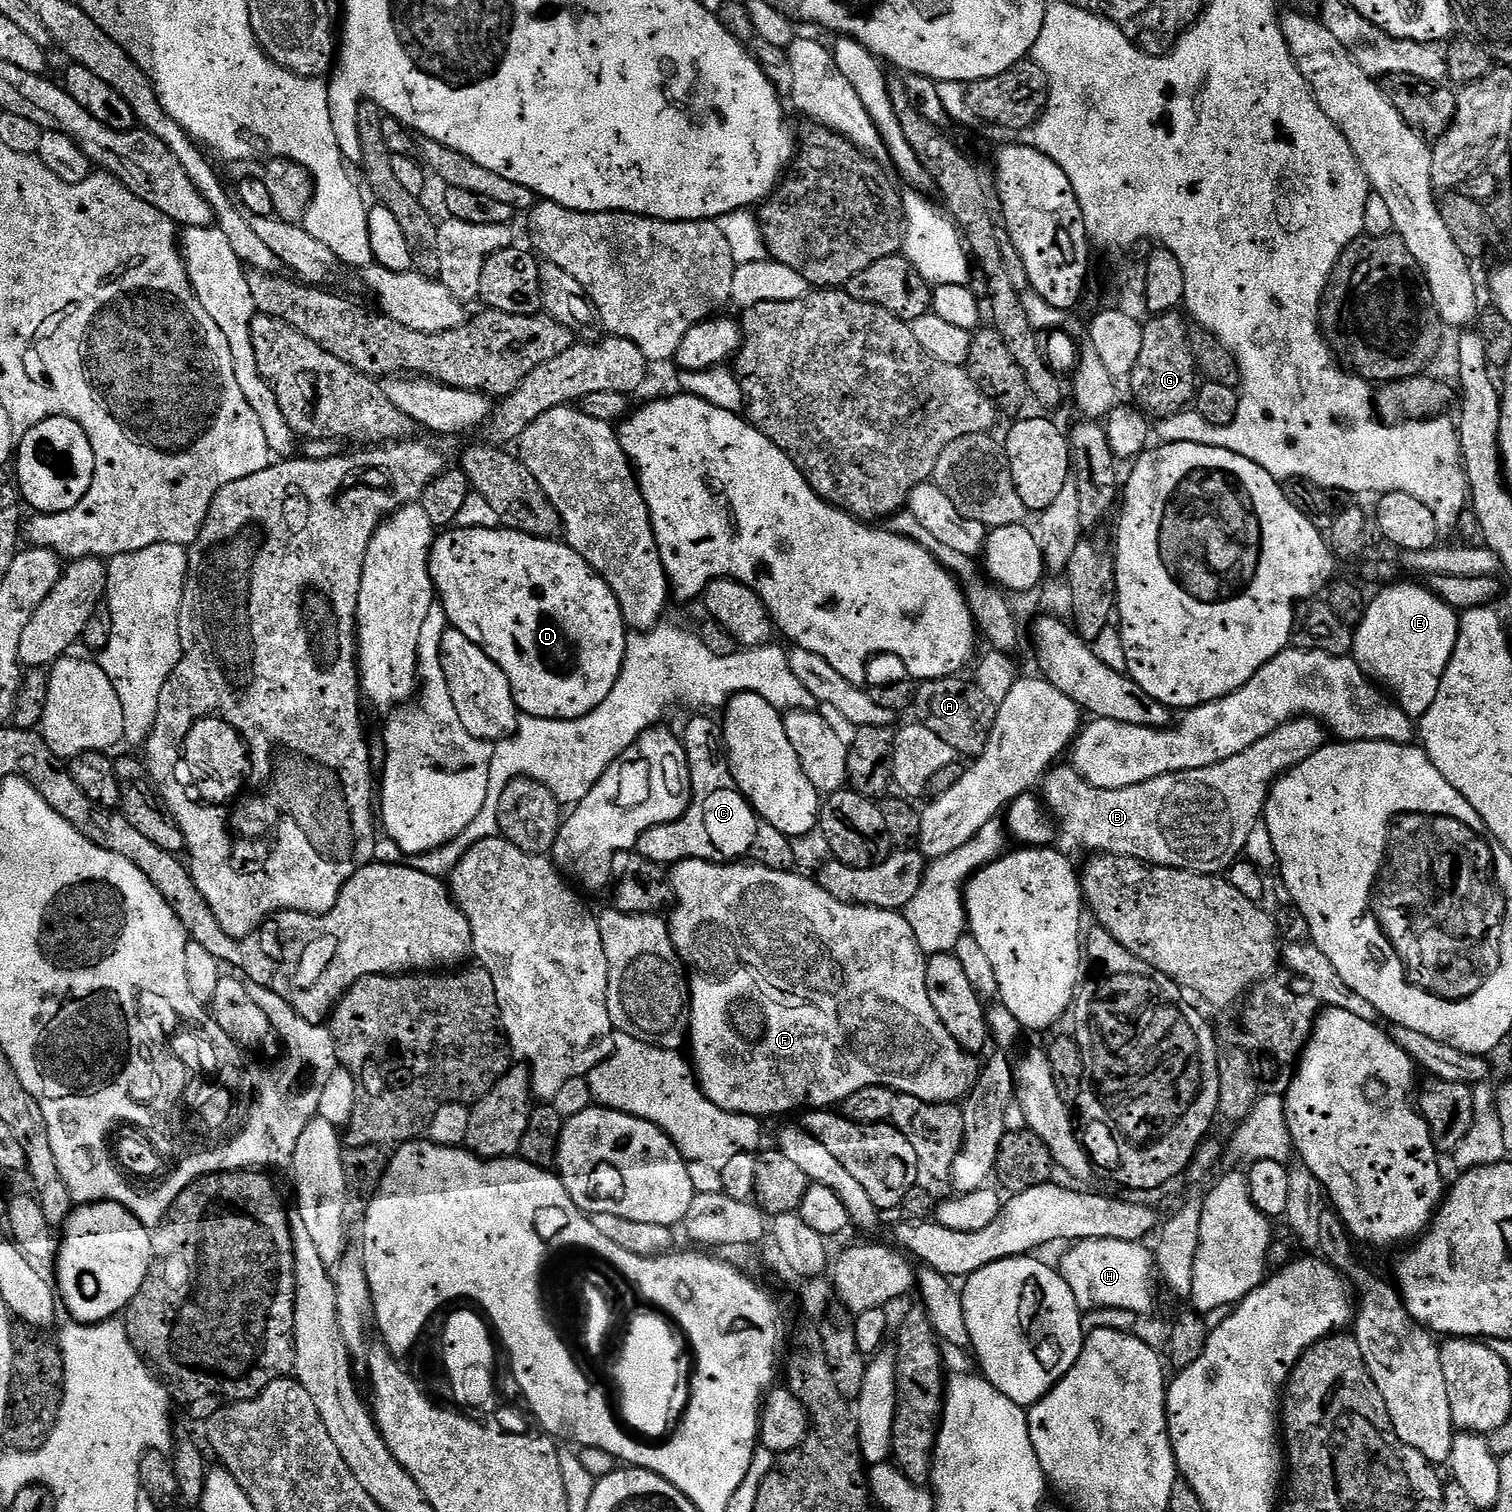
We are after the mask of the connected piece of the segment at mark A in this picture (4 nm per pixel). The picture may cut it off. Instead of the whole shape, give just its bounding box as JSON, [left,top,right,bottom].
[914,678,997,758]

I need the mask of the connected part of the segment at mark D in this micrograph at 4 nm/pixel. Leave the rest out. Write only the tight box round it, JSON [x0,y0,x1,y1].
[431,526,630,720]

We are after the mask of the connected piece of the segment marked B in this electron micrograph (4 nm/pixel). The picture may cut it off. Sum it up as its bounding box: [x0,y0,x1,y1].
[1042,717,1326,876]

